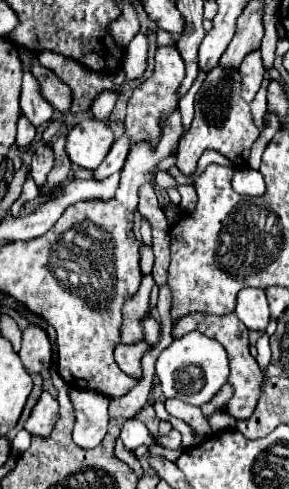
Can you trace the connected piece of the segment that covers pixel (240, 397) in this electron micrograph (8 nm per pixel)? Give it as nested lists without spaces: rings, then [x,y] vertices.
[[[193,313],[193,315],[187,315],[175,323],[173,337],[183,337],[185,333],[191,333],[191,331],[199,331],[199,333],[219,341],[225,347],[225,351],[229,355],[229,369],[231,369],[227,383],[233,387],[233,399],[229,399],[229,407],[225,407],[225,413],[233,415],[235,419],[249,419],[253,415],[253,409],[255,409],[257,399],[261,395],[261,369],[249,353],[249,337],[247,337],[249,331],[247,331],[247,327],[237,319],[235,313],[231,313],[227,317]]]

